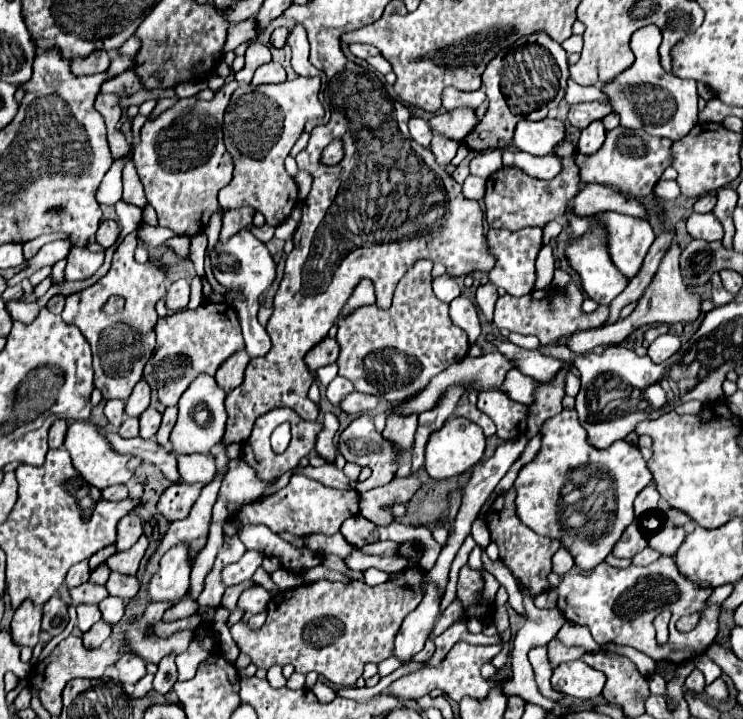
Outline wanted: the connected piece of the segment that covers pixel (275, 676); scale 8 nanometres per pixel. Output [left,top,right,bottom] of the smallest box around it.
[267,665,287,687]

